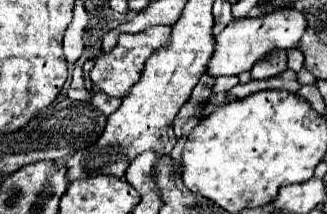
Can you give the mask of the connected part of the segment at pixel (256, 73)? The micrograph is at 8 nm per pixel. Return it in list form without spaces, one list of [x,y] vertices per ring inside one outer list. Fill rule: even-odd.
[[[276,49],[264,59],[260,59],[252,69],[252,79],[270,79],[286,69],[286,51]]]

